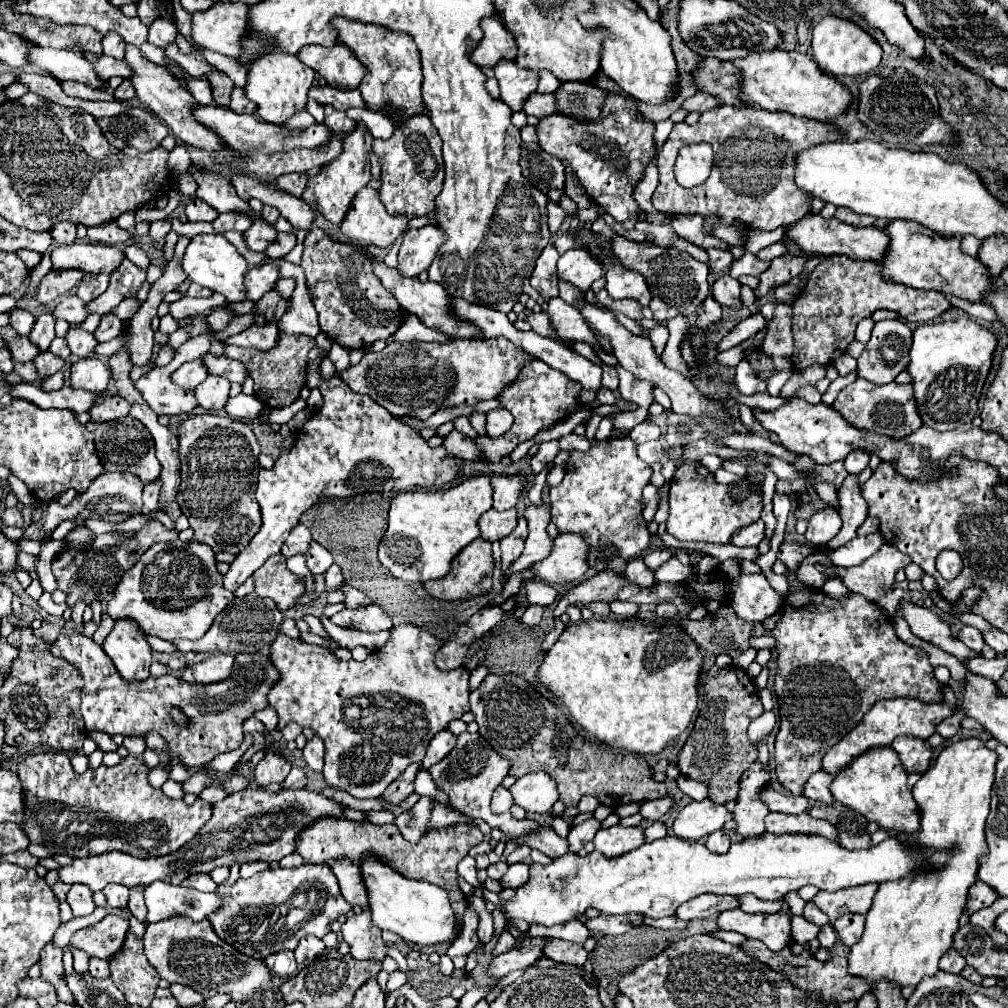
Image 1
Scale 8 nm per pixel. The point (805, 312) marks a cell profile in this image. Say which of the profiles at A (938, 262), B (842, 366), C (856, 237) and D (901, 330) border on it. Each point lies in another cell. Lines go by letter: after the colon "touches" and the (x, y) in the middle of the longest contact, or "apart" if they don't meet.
A: touches (902, 283)
B: touches (838, 357)
C: touches (849, 257)
D: touches (905, 321)

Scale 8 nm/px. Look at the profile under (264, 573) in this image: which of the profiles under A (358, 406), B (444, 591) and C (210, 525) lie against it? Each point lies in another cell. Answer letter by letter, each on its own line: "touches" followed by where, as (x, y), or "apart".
A: touches (264, 561)
B: apart
C: apart

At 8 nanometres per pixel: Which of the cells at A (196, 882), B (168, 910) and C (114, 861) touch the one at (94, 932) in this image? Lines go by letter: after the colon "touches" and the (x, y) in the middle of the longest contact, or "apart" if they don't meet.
A: apart
B: apart
C: apart

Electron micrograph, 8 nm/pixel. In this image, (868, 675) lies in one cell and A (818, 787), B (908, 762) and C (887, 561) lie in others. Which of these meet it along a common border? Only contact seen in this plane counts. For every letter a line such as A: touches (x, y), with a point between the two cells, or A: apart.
A: touches (807, 779)
B: apart
C: touches (862, 595)

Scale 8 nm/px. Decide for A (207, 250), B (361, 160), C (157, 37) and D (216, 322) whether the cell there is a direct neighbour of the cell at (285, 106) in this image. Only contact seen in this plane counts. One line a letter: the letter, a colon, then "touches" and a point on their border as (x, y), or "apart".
A: apart
B: apart
C: apart
D: apart

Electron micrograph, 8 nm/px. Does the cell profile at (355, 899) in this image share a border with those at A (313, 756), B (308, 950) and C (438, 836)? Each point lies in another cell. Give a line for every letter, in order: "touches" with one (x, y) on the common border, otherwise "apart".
A: apart
B: apart
C: touches (347, 859)

